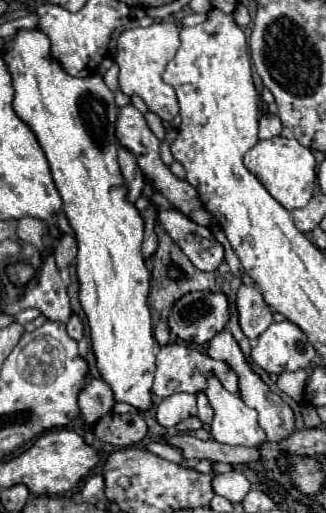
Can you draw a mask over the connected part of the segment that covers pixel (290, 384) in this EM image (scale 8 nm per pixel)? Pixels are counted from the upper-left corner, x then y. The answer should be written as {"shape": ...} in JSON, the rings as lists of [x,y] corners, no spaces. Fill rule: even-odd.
{"shape":[[[305,370],[283,372],[283,374],[279,374],[277,386],[279,386],[279,390],[283,390],[285,394],[289,394],[293,400],[301,402],[301,394],[303,394],[303,388],[305,388],[305,380],[307,380]]]}

